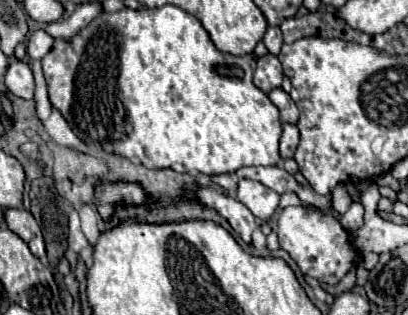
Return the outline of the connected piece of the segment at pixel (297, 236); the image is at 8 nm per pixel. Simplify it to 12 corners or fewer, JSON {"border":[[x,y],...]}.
{"border":[[311,205],[285,207],[277,235],[299,269],[337,285],[359,255]]}

